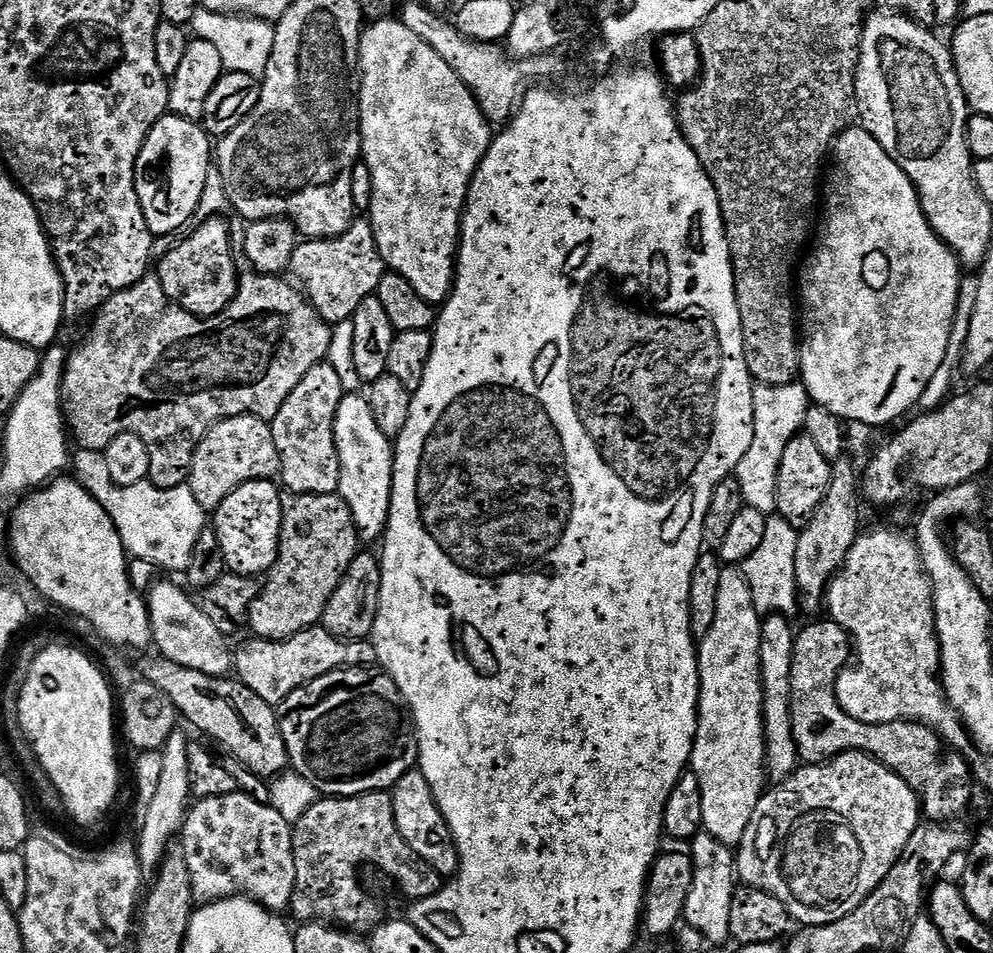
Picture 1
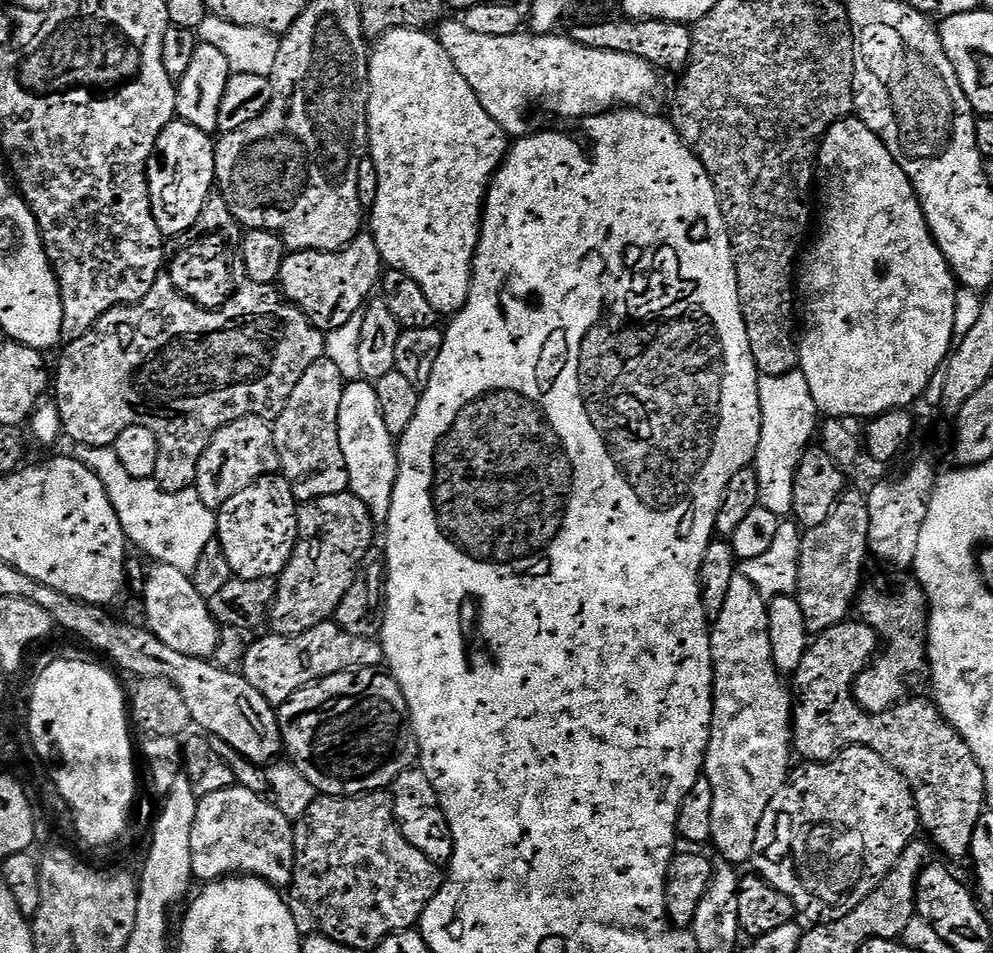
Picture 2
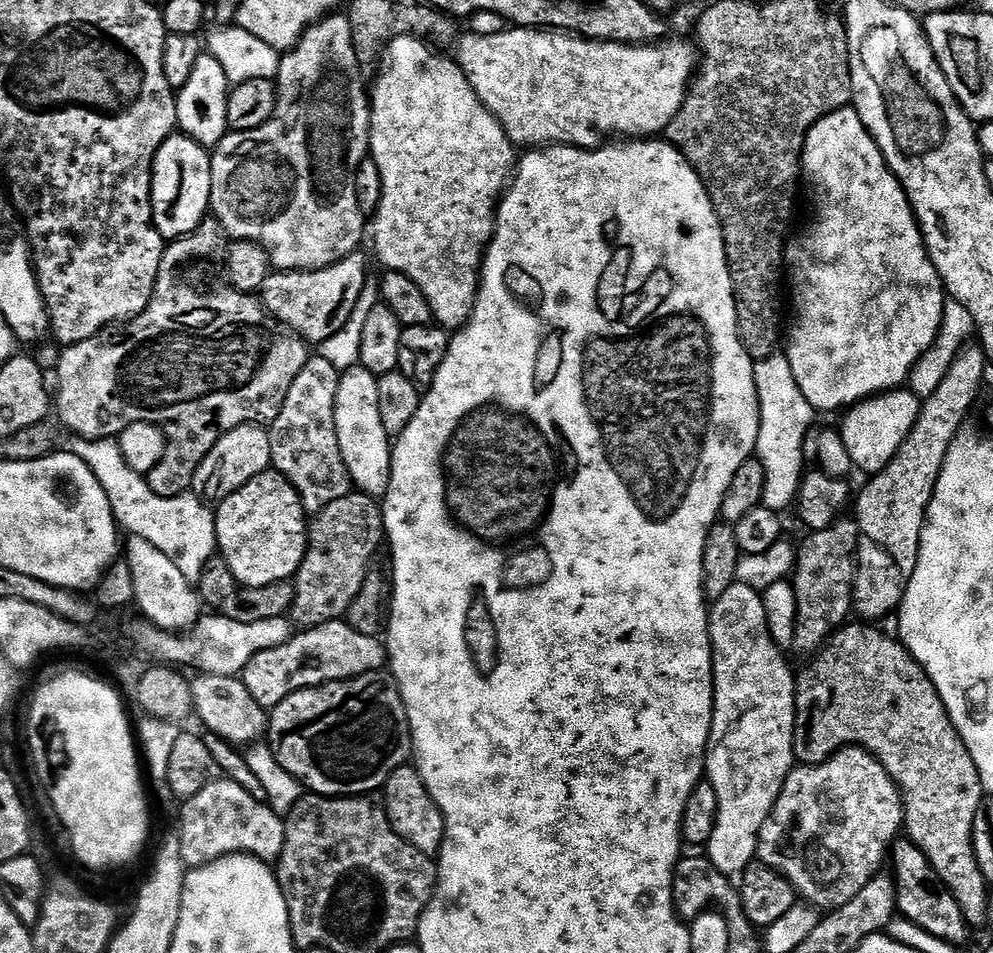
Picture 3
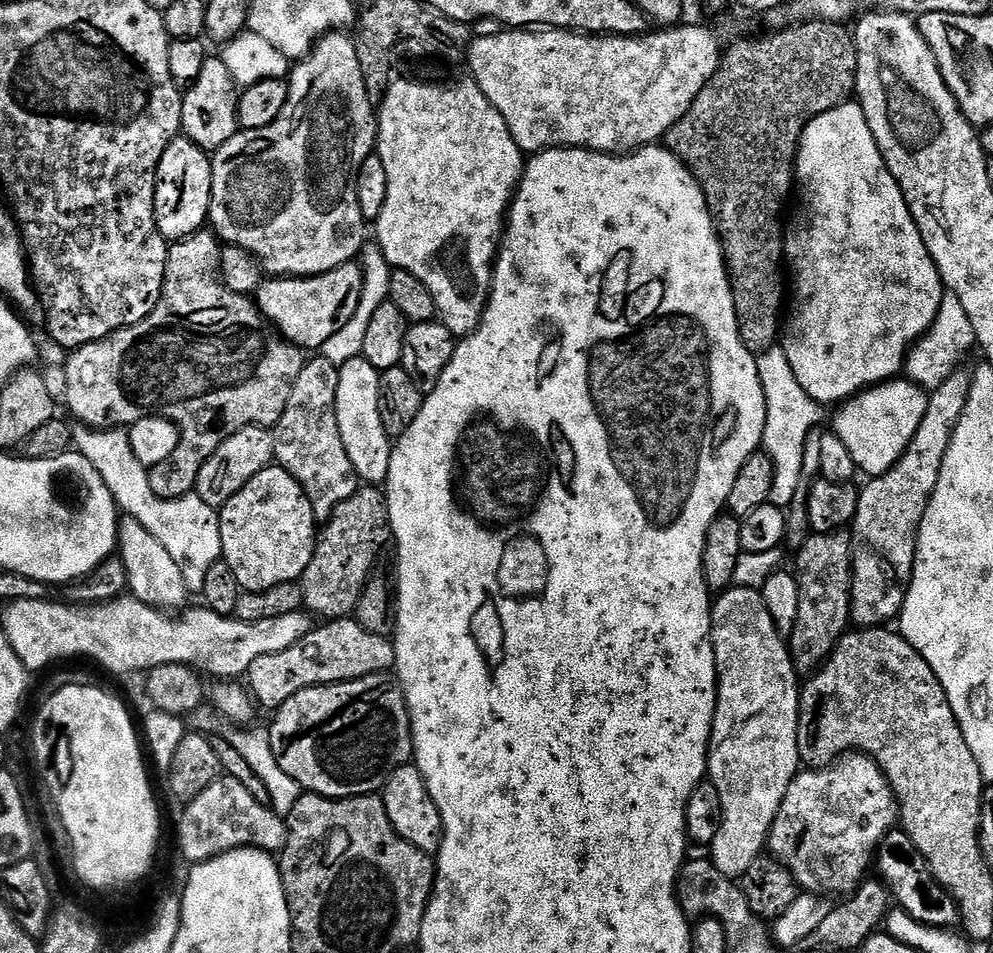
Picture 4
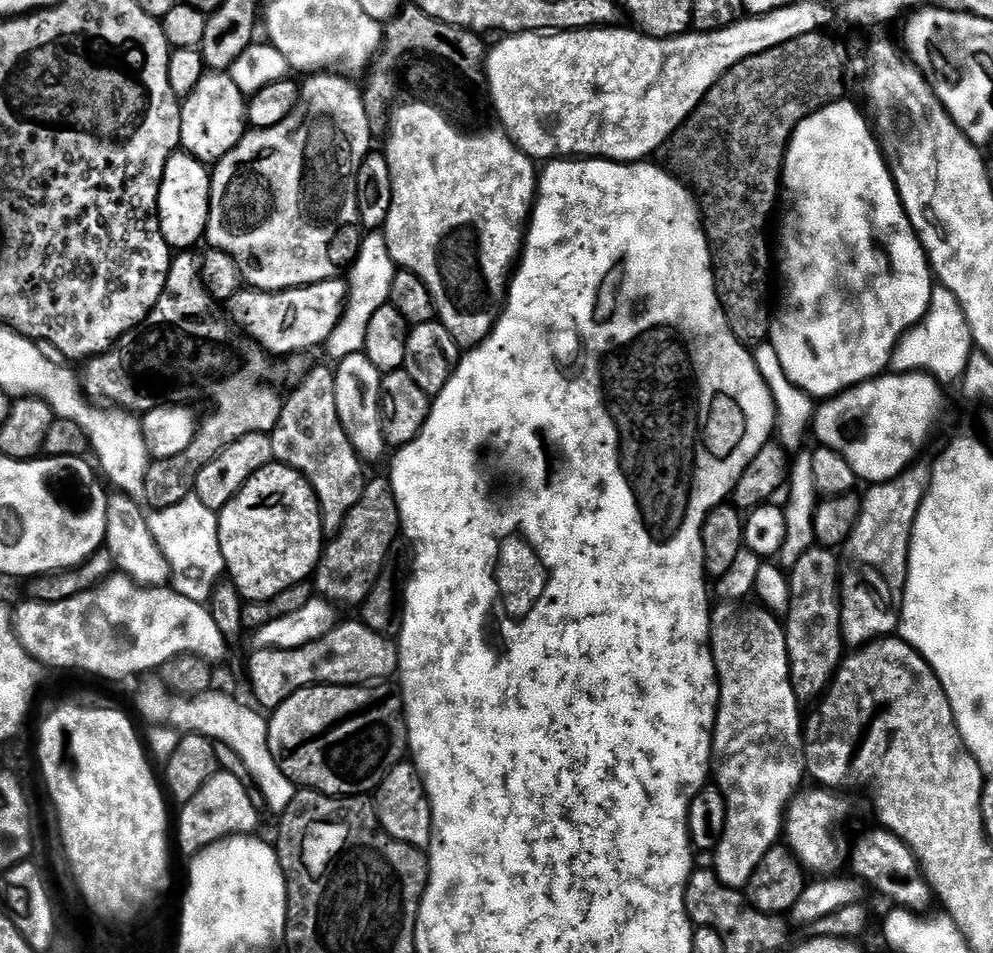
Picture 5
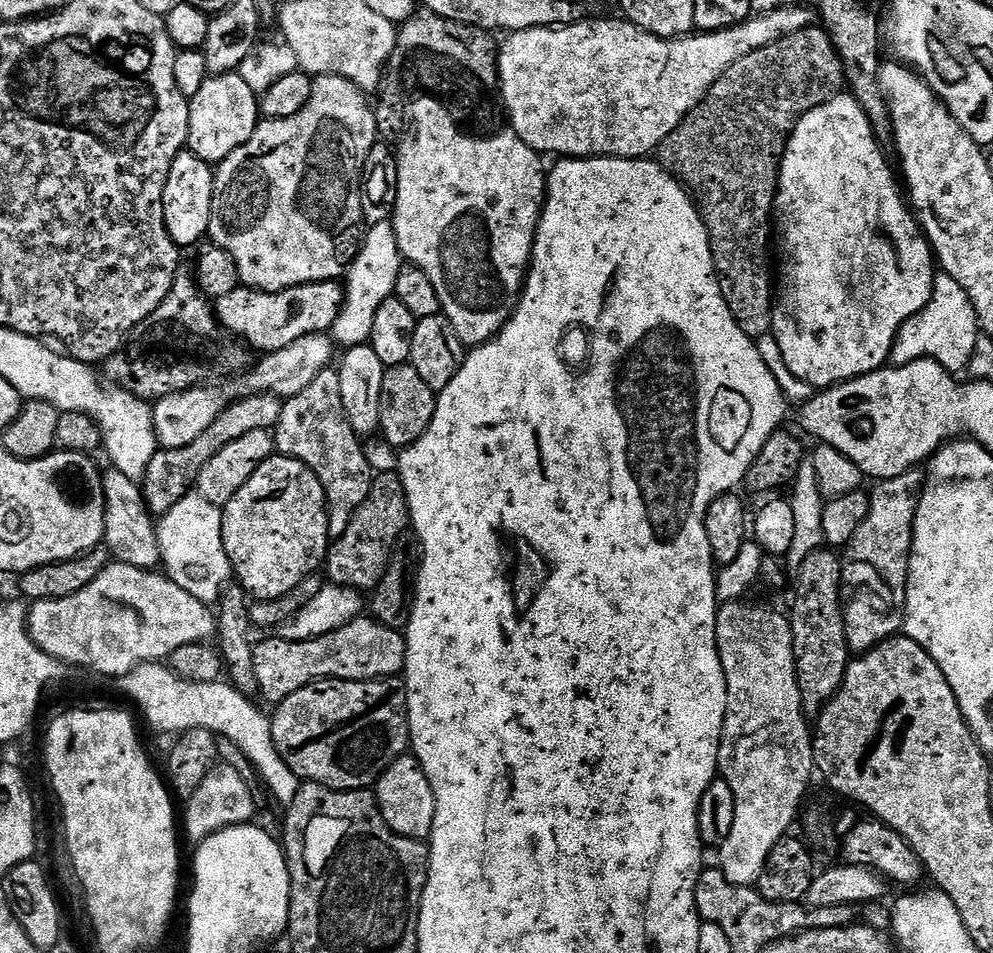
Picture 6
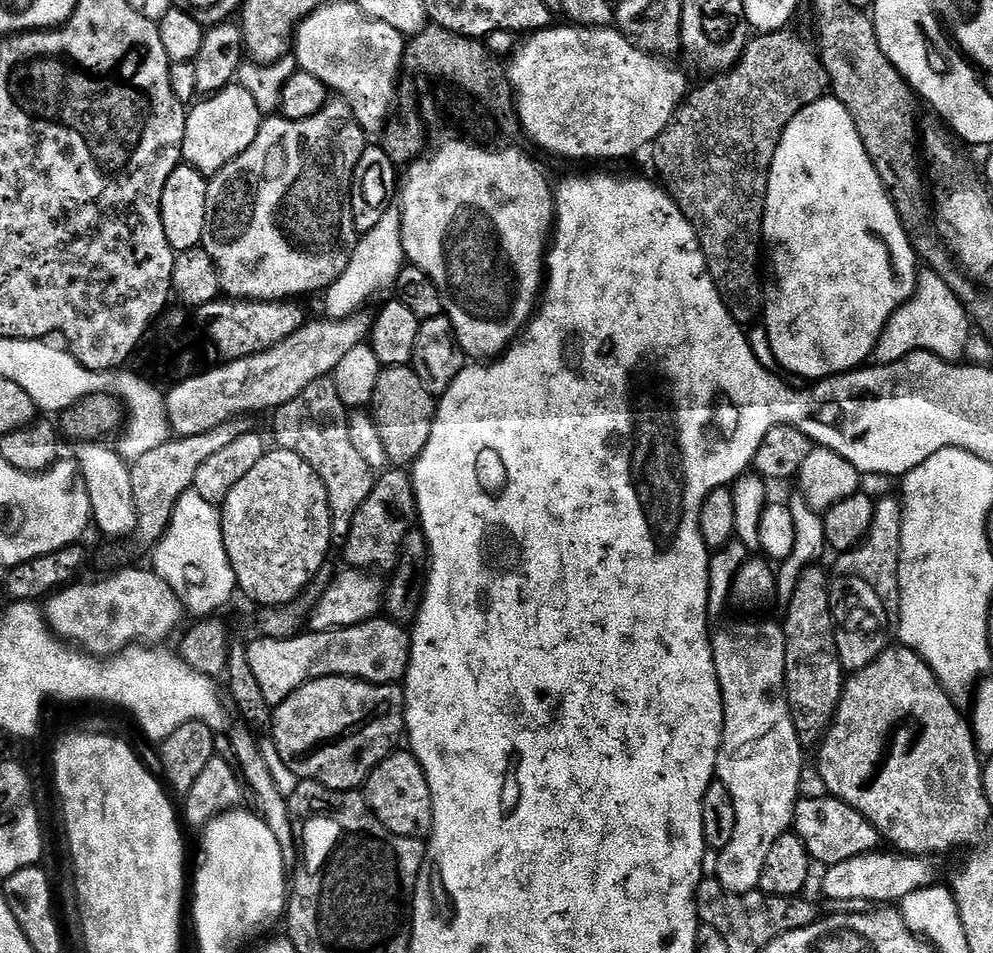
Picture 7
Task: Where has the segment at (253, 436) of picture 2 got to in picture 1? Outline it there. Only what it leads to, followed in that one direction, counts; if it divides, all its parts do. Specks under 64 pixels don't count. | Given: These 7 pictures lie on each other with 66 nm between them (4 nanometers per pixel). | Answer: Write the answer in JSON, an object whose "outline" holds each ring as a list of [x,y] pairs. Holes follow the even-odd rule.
{"outline":[[[254,415],[230,417],[213,425],[202,438],[186,486],[194,498],[198,498],[198,506],[202,506],[205,513],[212,514],[226,497],[238,490],[238,486],[251,480],[271,480],[279,470],[280,455],[278,446],[274,446],[271,423]]]}

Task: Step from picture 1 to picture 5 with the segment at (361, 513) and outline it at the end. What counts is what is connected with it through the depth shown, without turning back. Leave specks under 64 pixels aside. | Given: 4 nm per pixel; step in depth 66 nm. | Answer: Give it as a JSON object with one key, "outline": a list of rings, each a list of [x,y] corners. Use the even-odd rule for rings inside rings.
{"outline":[[[363,351],[342,358],[334,368],[338,394],[338,418],[360,459],[365,462],[380,460],[386,451],[384,419],[380,413],[380,381],[382,373],[370,362]]]}

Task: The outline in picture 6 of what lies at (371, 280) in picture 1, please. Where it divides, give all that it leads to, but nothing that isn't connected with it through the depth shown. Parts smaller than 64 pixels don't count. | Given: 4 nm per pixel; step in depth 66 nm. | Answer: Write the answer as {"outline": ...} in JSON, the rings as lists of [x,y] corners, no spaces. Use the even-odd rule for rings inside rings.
{"outline":[[[337,281],[321,284],[299,284],[281,292],[260,292],[256,288],[237,286],[232,293],[217,299],[217,320],[235,337],[260,354],[277,352],[303,336],[324,334],[331,329],[344,307],[345,289]]]}

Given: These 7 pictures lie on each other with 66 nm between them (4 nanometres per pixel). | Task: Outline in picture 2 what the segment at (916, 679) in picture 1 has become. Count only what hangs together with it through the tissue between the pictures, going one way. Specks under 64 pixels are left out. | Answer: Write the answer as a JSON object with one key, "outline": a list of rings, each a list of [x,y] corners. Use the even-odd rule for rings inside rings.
{"outline":[[[919,586],[911,587],[912,588],[904,588],[901,592],[868,592],[864,597],[862,597],[863,595],[859,597],[859,619],[863,620],[865,624],[870,625],[873,631],[876,632],[877,637],[879,637],[883,643],[884,640],[888,643],[888,652],[882,653],[883,651],[881,651],[856,678],[856,683],[854,685],[856,703],[859,704],[865,712],[884,712],[887,708],[890,708],[893,704],[897,703],[898,697],[901,695],[901,693],[899,694],[900,683],[902,683],[919,664],[921,667],[921,665],[925,663],[926,644],[922,637],[926,632],[926,601],[924,598],[924,591],[921,590]]]}

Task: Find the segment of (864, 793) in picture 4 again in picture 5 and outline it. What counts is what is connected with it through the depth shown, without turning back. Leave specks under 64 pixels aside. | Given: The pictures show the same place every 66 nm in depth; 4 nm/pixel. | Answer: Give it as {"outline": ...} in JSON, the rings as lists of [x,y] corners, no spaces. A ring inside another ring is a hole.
{"outline":[[[824,786],[811,787],[797,792],[788,804],[784,814],[782,840],[813,877],[836,878],[850,864],[850,840],[848,844],[848,832],[844,827],[848,824],[852,804],[846,797],[839,796],[839,791]]]}

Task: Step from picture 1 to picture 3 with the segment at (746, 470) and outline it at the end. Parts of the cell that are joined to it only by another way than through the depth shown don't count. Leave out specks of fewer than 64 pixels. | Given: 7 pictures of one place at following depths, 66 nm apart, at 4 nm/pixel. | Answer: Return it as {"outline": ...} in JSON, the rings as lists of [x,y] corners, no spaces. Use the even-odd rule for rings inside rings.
{"outline":[[[787,355],[768,356],[765,360],[755,361],[754,382],[760,403],[760,429],[755,455],[764,467],[764,498],[762,504],[770,511],[784,514],[796,502],[800,489],[800,477],[806,470],[804,465],[804,439],[812,428],[814,409],[806,402],[806,394],[790,370]]]}

